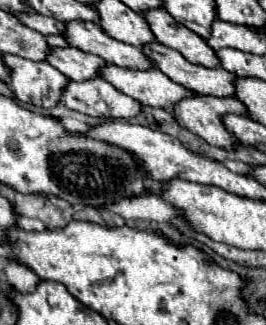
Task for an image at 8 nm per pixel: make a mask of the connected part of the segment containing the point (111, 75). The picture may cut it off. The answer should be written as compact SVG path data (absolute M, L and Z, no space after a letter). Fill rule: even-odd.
M109 64L107 68L99 68L99 76L113 84L119 92L153 108L171 108L177 100L193 96L191 90L171 82L157 68L151 68L151 72L135 72L131 68Z

